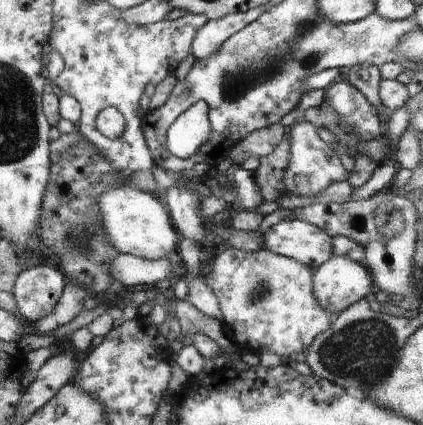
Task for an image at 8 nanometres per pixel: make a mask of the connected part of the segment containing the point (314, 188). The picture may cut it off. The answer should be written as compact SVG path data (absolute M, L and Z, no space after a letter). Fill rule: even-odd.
M299 119L290 128L290 159L289 166L285 169L283 177L284 190L287 193L290 192L292 194L293 192L297 192L297 194L301 194L304 197L314 197L321 190L325 190L327 186L333 184L333 182L348 180L350 172L339 160L334 146L324 142L317 135L317 129L314 124L303 119ZM301 175L306 176L309 183L305 190L298 191L295 184L295 177Z

